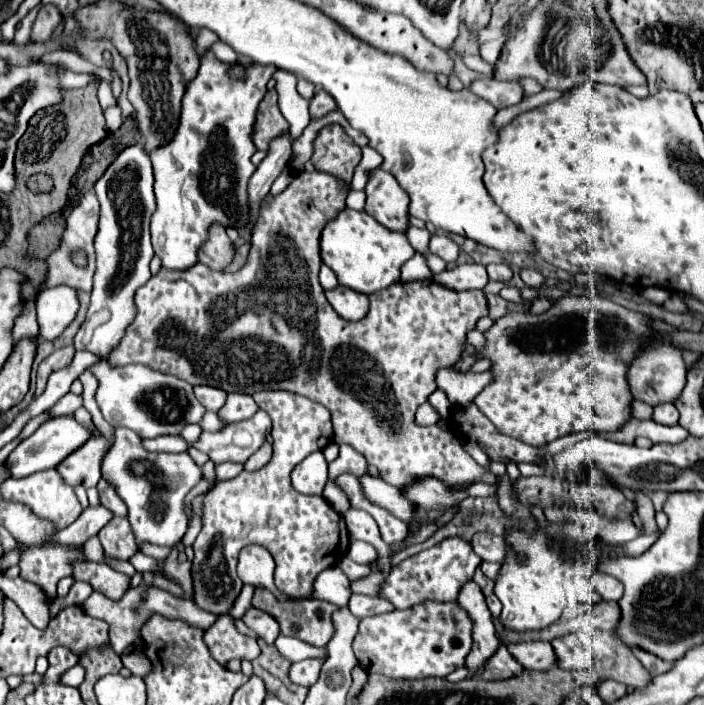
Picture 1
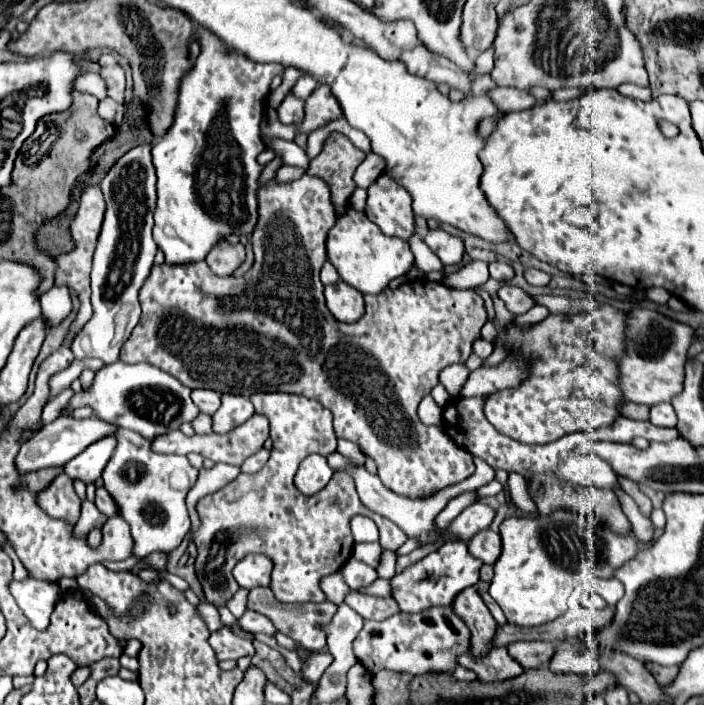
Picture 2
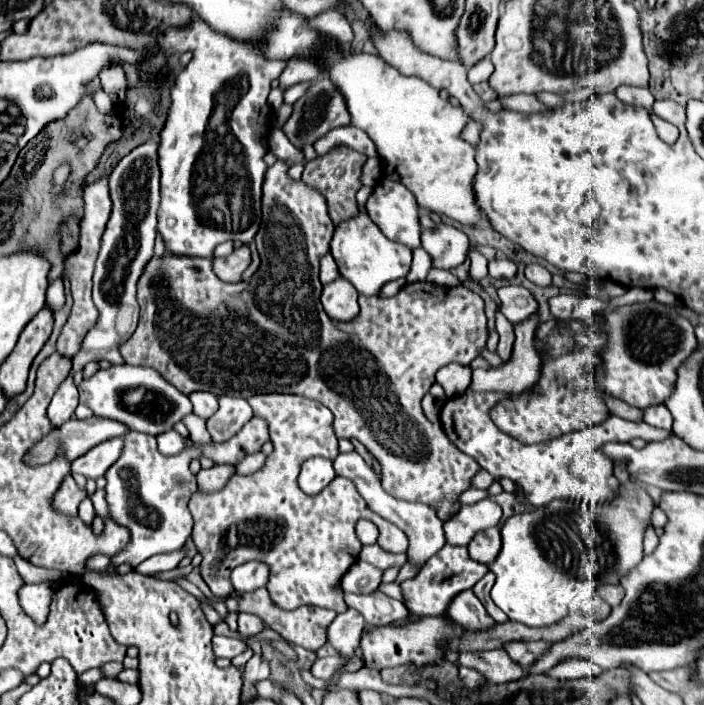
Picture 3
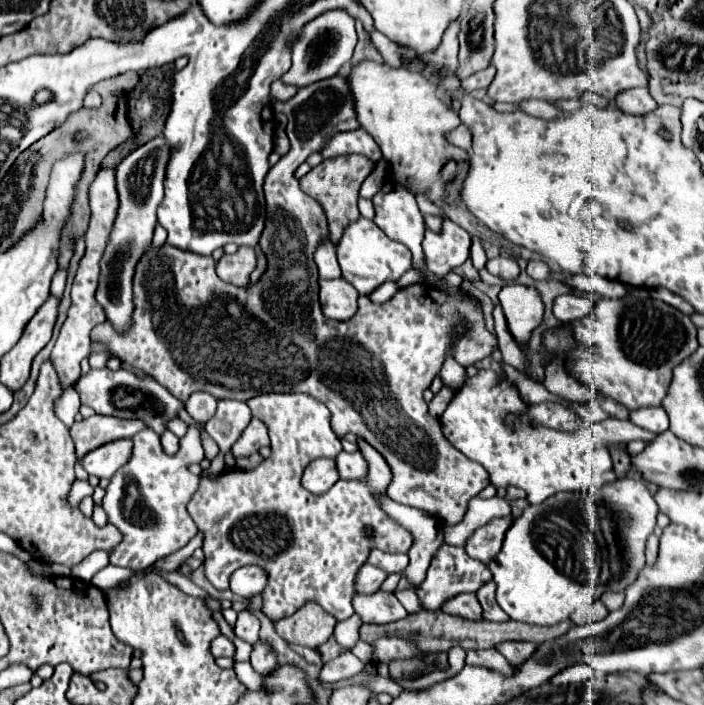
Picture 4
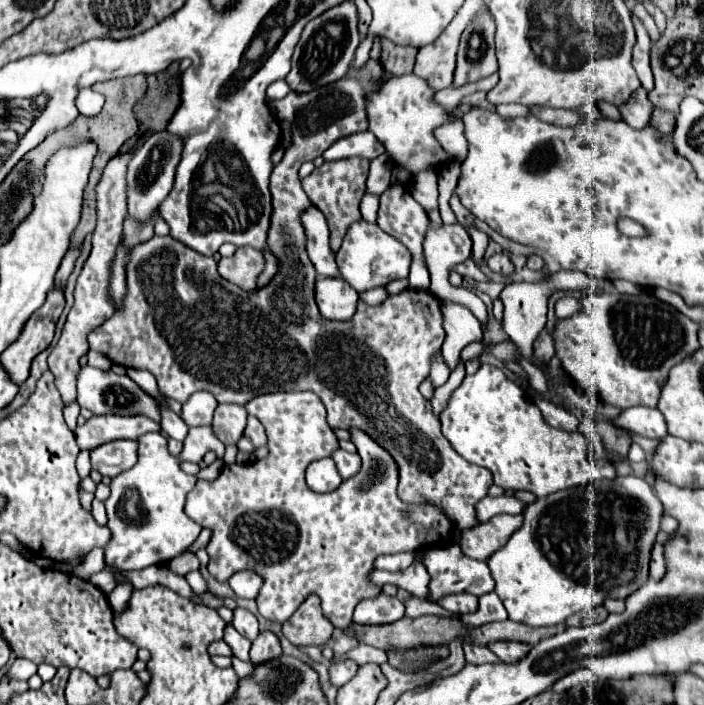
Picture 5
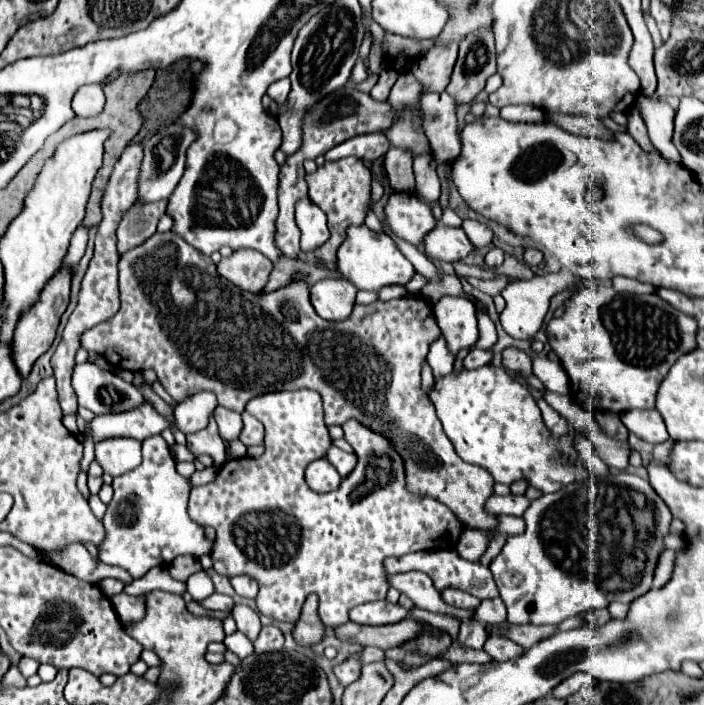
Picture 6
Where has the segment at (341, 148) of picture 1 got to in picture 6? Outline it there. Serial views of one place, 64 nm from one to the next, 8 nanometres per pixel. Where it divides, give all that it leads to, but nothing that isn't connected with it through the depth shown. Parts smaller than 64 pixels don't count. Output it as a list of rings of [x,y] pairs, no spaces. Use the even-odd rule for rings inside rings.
[[[342,158],[336,162],[326,162],[314,174],[308,174],[306,182],[308,182],[310,200],[328,216],[330,240],[322,248],[318,248],[314,254],[300,252],[300,260],[314,264],[314,260],[320,258],[330,270],[336,270],[336,250],[346,238],[346,228],[352,224],[364,224],[366,206],[370,200],[370,170],[358,158]]]

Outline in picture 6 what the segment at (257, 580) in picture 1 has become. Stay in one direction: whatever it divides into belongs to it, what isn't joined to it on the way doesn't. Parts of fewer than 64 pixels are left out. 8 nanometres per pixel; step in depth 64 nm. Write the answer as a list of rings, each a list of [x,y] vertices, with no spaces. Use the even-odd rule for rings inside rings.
[[[242,574],[242,576],[234,576],[230,582],[232,582],[232,588],[236,590],[238,596],[242,596],[242,598],[256,598],[258,582],[254,578]]]

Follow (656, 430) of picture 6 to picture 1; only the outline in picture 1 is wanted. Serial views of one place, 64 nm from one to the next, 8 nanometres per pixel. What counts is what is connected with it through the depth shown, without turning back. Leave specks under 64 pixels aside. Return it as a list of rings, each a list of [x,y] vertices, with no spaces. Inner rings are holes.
[[[672,402],[658,404],[658,406],[654,406],[654,416],[652,416],[652,420],[656,420],[658,424],[674,426],[674,424],[678,424],[678,410],[674,408]]]

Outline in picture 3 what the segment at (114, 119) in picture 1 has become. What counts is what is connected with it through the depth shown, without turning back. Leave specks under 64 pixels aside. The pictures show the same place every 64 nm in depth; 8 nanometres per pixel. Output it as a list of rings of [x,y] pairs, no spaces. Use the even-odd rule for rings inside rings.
[[[96,92],[94,94],[94,102],[96,102],[96,106],[98,106],[98,110],[102,114],[110,114],[116,108],[116,104],[112,102],[112,98],[106,92]]]

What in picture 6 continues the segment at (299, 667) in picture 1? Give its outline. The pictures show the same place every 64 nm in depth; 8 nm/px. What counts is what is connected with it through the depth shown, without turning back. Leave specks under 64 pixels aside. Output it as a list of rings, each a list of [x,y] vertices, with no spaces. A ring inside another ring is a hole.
[[[350,658],[350,660],[346,660],[346,662],[336,664],[336,666],[334,666],[334,674],[336,674],[336,678],[338,678],[338,682],[340,682],[342,686],[348,686],[348,684],[352,684],[352,682],[358,678],[360,668],[362,668],[362,664],[358,662],[358,658]]]

